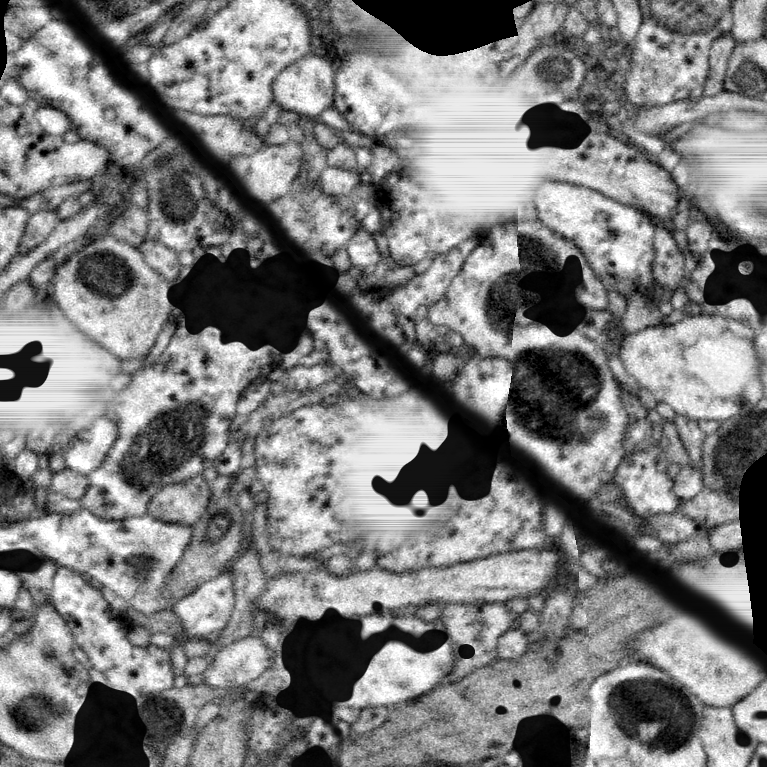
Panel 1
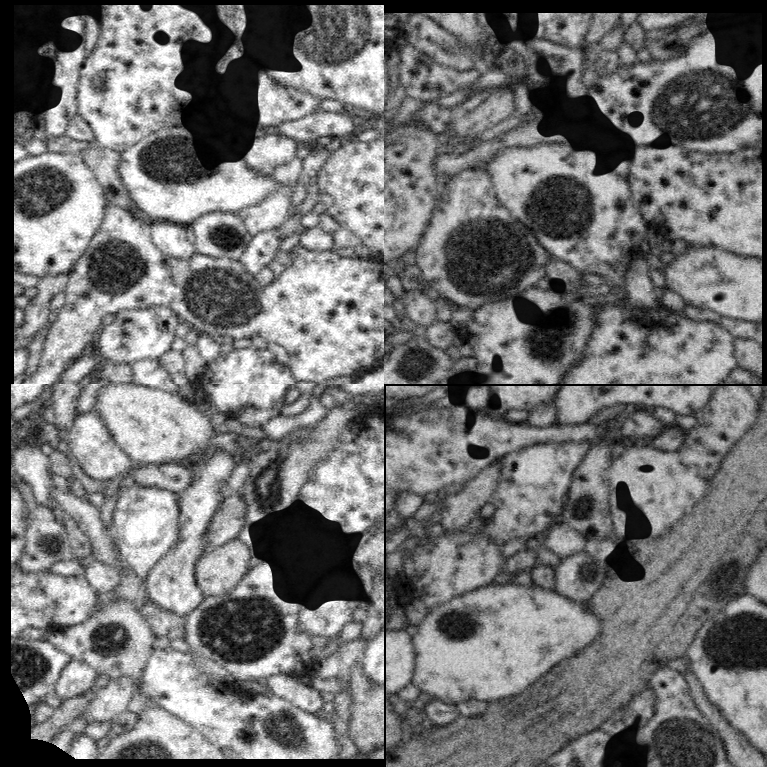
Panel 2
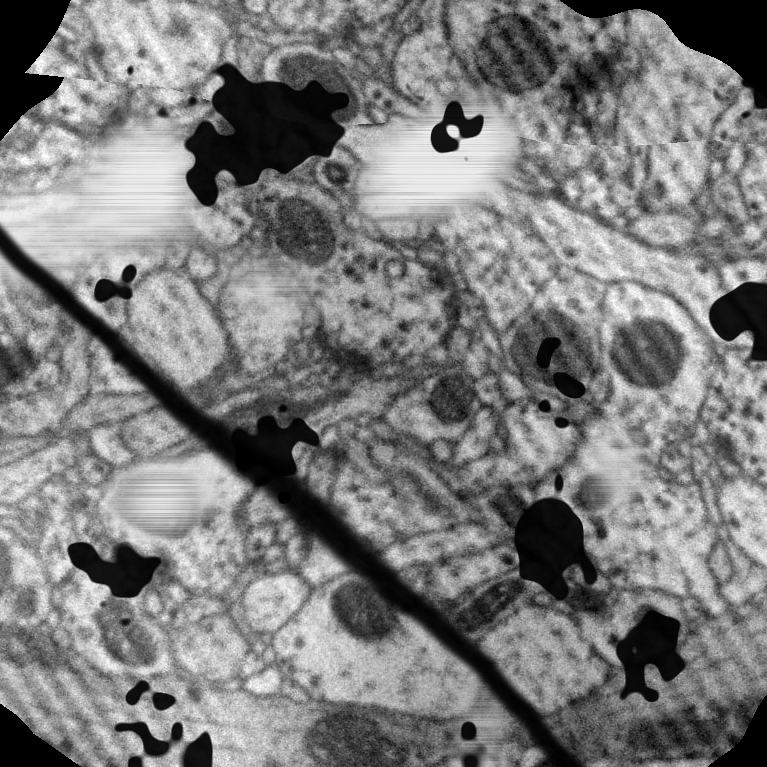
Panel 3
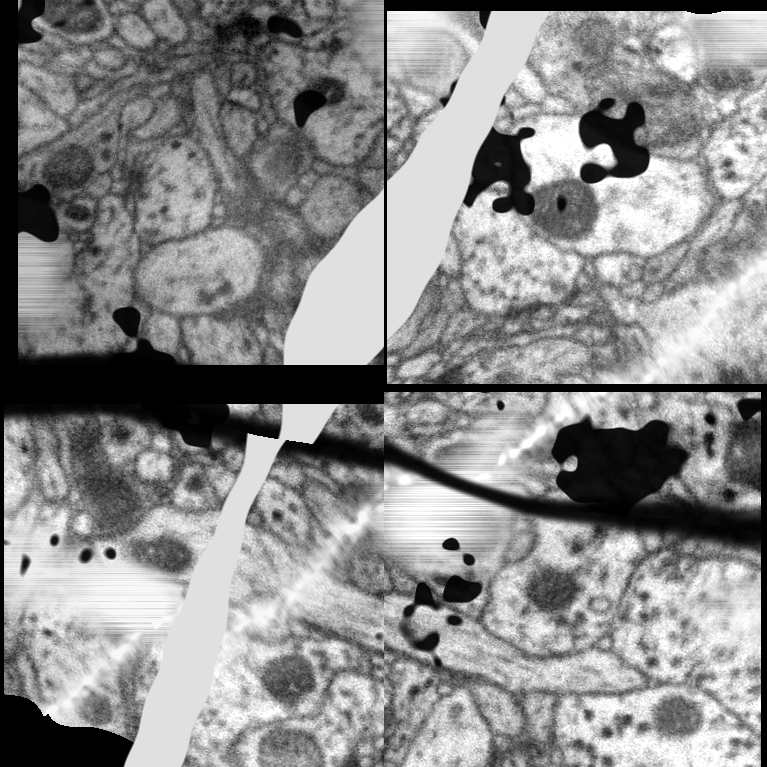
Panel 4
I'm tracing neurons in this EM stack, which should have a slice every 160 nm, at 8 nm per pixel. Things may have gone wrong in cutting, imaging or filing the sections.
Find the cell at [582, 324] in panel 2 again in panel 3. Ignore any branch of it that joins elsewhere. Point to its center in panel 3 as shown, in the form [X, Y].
[540, 442]

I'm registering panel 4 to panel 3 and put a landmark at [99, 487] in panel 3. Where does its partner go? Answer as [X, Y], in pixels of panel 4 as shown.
[248, 72]

